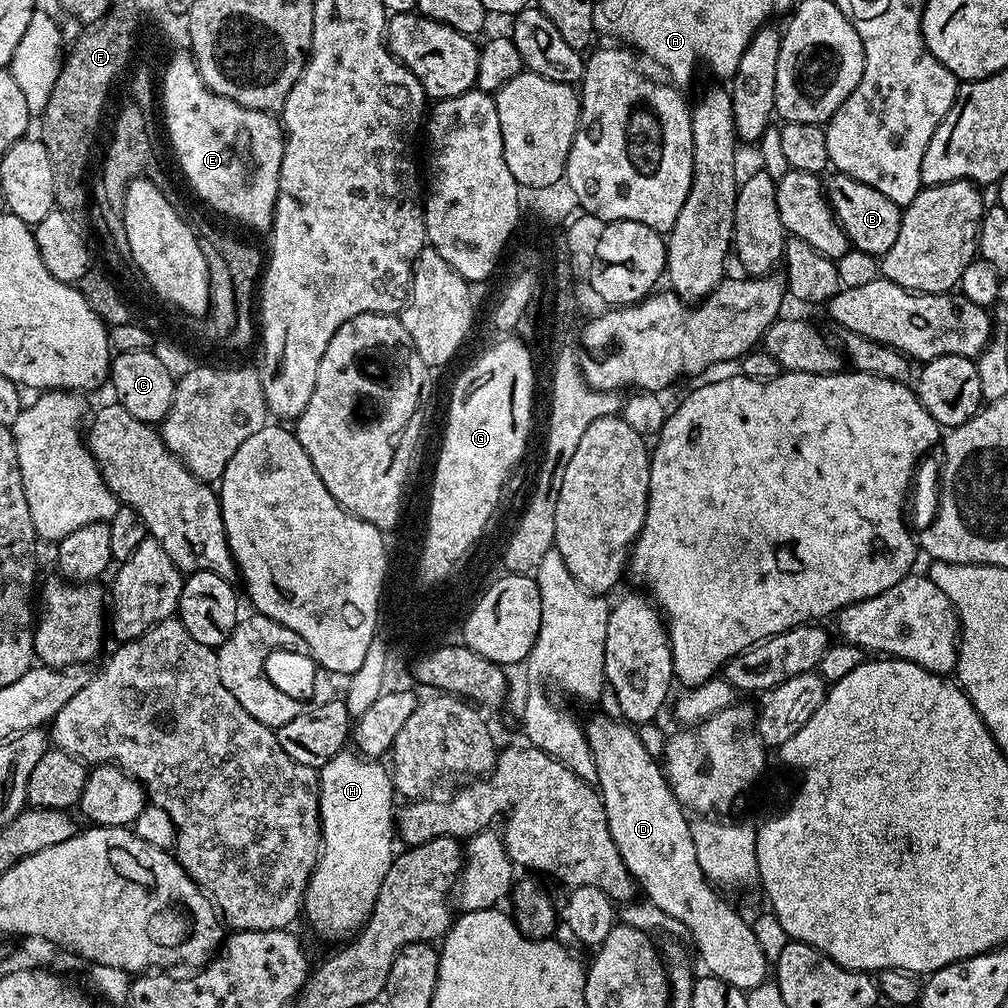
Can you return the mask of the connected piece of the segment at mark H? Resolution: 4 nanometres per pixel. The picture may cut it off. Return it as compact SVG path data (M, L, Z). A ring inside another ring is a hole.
M355 751L339 752L333 760L319 769L320 774L320 860L312 871L312 878L304 895L303 915L328 940L347 941L355 937L372 913L382 878L390 870L394 859L394 808L392 812L392 777L389 769L376 758L365 758Z

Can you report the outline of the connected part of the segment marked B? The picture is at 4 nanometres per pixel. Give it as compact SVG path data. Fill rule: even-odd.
M832 174L832 177L826 180L826 195L855 251L864 252L873 258L882 258L888 253L890 246L894 246L894 238L898 238L900 229L901 205L886 198L886 194L854 178L839 174Z

